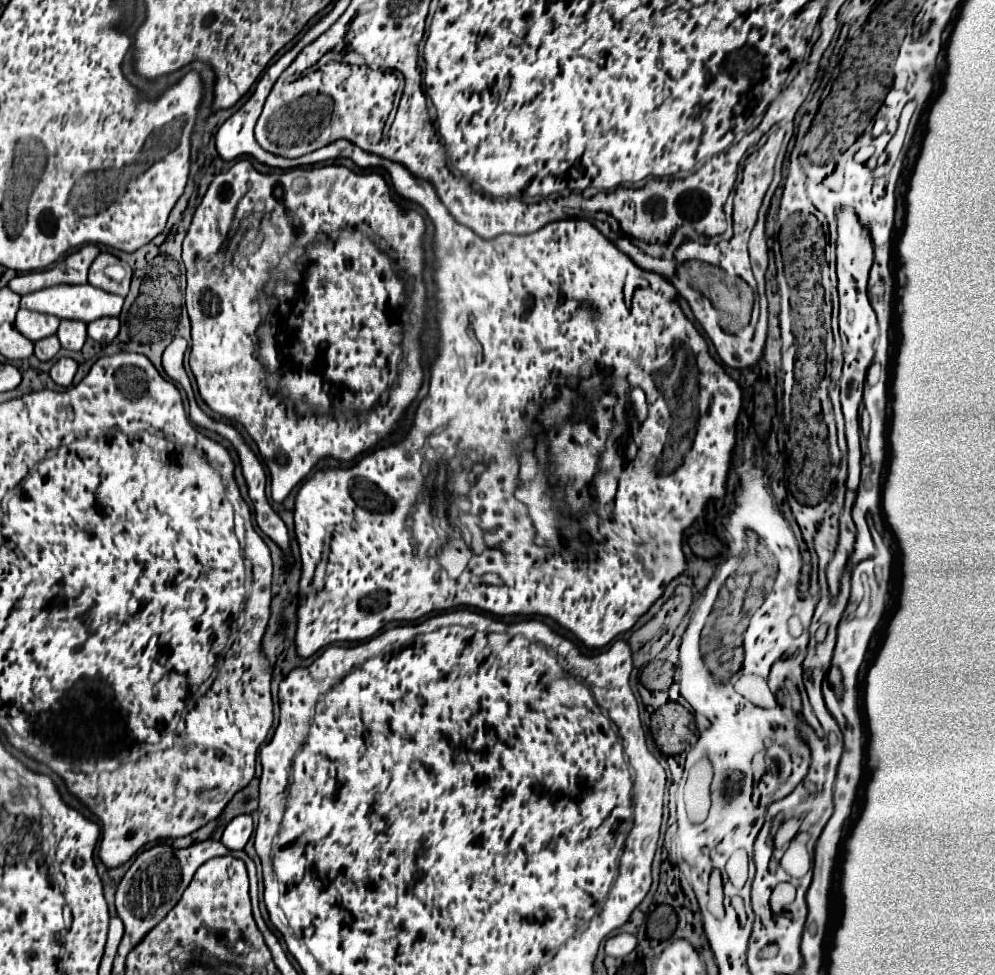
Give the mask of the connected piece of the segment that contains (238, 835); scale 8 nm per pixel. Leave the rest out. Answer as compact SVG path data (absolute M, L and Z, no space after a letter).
M239 815L225 827L221 843L229 851L239 851L247 845L251 833L253 833L253 819L249 815Z

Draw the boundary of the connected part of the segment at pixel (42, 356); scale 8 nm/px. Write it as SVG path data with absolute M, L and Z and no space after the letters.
M51 335L51 337L39 339L39 341L35 343L35 357L37 357L39 361L49 361L49 359L53 359L53 357L57 355L59 349L61 349L59 339L57 339L55 335Z

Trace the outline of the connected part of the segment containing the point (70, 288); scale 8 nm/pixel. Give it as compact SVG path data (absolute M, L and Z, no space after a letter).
M89 283L85 285L55 285L47 287L41 291L35 291L31 295L23 295L20 301L20 308L57 315L60 319L79 319L85 323L101 319L101 317L117 317L123 307L123 297L105 293L97 287L91 287Z

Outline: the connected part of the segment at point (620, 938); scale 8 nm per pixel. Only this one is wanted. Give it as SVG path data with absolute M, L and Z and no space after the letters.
M619 933L615 937L609 937L605 943L605 953L611 957L625 957L629 955L637 945L637 937L631 933Z

